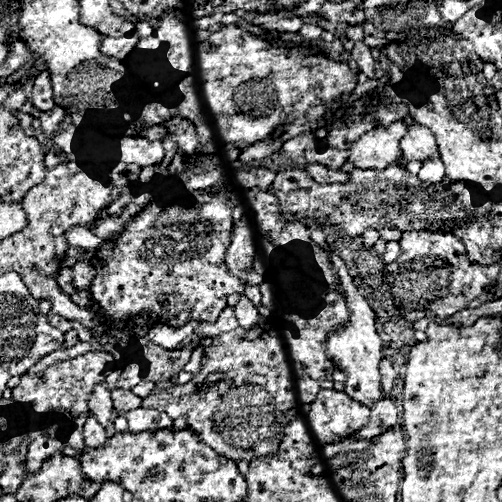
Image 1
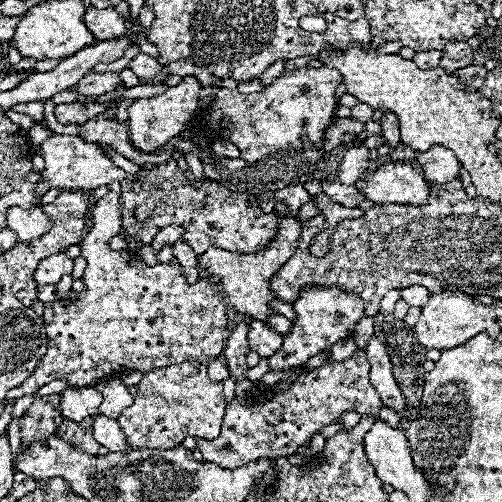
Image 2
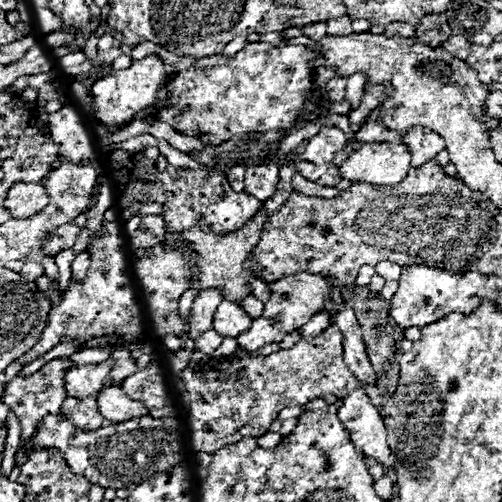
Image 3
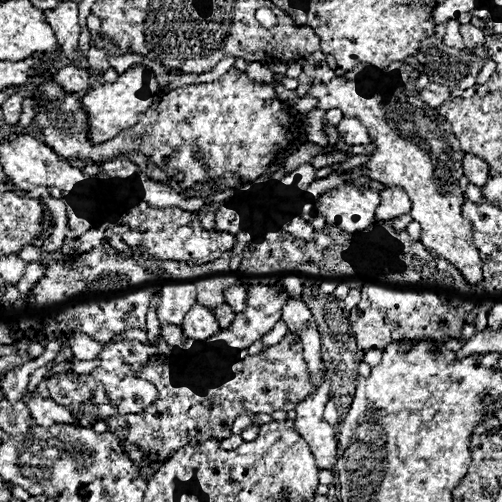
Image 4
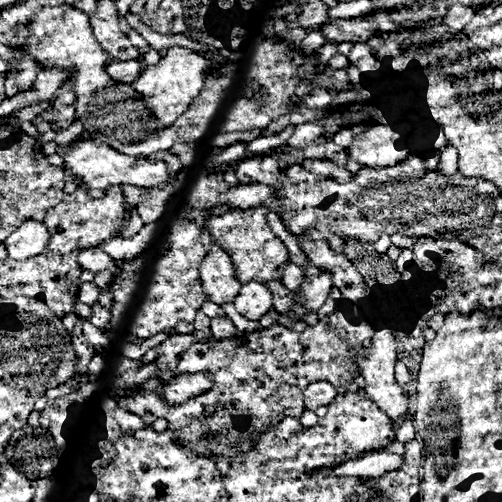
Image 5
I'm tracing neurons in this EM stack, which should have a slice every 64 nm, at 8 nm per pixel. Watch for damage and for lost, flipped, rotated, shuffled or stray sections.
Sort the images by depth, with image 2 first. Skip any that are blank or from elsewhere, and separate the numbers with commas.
2, 3, 4, 5, 1

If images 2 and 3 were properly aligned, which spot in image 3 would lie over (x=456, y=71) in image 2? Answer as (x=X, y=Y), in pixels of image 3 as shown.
(x=433, y=45)

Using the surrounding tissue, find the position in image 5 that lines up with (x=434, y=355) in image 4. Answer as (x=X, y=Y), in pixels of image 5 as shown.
(x=495, y=304)

